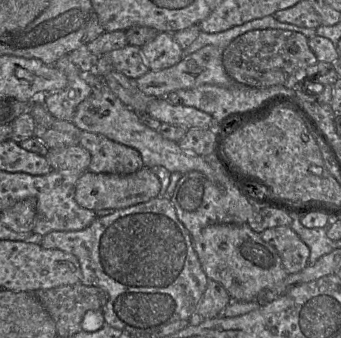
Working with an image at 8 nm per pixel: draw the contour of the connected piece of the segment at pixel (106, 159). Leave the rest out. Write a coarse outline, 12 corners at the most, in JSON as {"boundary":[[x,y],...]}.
{"boundary":[[89,131],[80,145],[89,171],[130,174],[144,167],[134,148]]}

